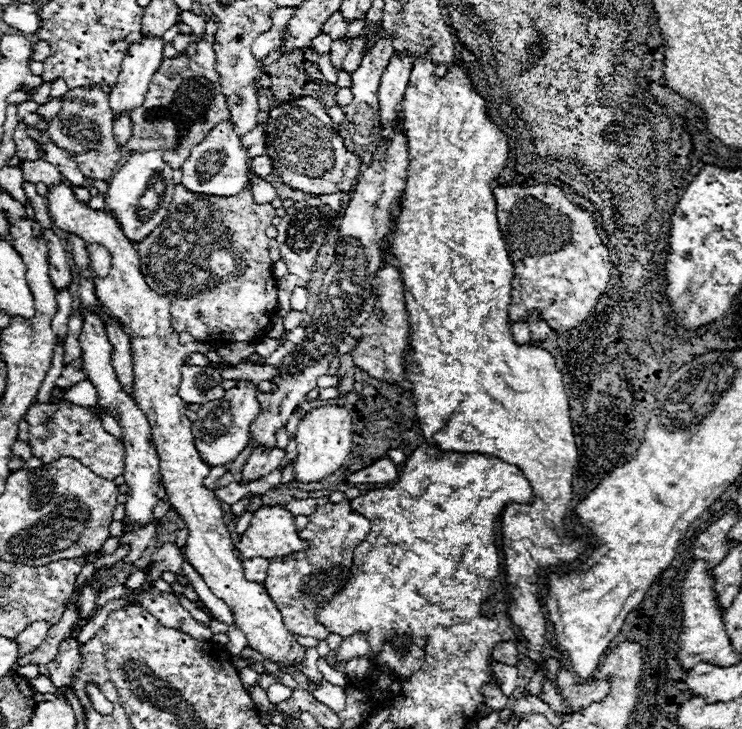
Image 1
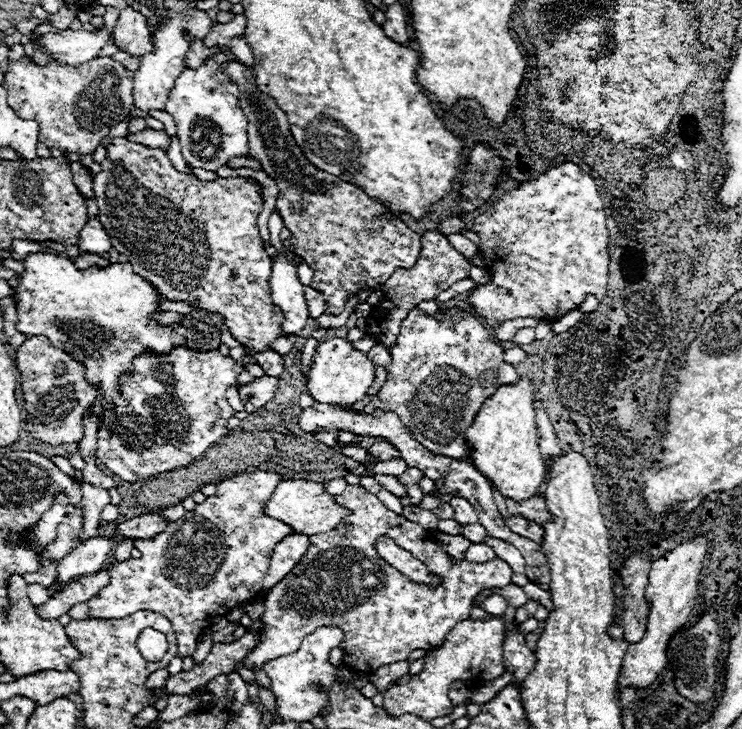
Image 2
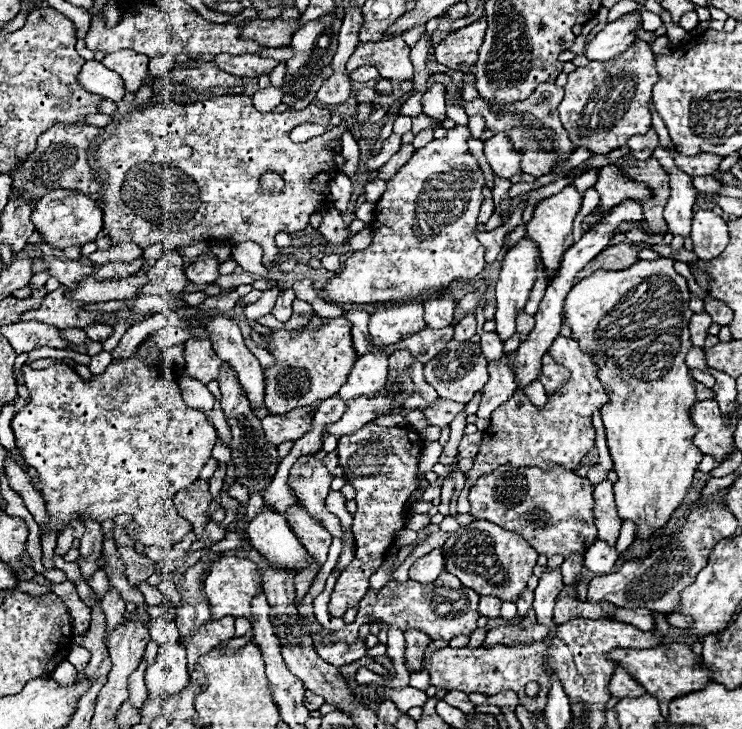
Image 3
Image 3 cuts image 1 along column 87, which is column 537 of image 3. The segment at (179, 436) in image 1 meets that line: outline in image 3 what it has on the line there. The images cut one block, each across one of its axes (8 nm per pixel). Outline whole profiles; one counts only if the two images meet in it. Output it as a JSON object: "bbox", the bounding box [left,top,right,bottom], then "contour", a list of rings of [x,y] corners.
{"bbox":[526,184,582,276],"contour":[[[570,184],[570,186],[562,188],[558,194],[540,200],[538,206],[534,208],[534,214],[532,214],[532,218],[526,226],[526,232],[540,246],[540,256],[542,256],[542,262],[544,262],[544,268],[546,268],[548,276],[554,270],[558,270],[562,254],[572,244],[572,222],[574,222],[576,214],[580,212],[580,206],[582,206],[582,194],[576,190],[574,184]]]}

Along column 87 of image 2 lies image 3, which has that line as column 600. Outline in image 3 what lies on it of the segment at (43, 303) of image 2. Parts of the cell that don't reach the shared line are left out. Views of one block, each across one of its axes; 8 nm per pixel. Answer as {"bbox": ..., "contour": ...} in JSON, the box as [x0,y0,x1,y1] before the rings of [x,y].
{"bbox":[564,258,704,540],"contour":[[[658,258],[640,260],[626,270],[596,270],[580,280],[564,302],[566,324],[572,328],[572,336],[578,340],[582,352],[590,354],[594,362],[600,364],[598,378],[610,390],[610,404],[602,408],[602,420],[614,472],[618,474],[614,500],[620,520],[634,522],[636,538],[642,540],[660,530],[682,504],[704,456],[692,446],[696,428],[690,420],[690,408],[696,402],[696,390],[690,368],[686,366],[686,352],[690,348],[688,320],[694,312],[688,308],[688,300],[690,292],[686,278],[674,270],[672,258]]]}

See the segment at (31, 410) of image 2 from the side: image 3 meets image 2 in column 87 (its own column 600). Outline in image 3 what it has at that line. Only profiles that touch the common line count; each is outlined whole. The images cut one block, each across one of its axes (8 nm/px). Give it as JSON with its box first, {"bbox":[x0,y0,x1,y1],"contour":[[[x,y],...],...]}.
{"bbox":[466,336,610,486],"contour":[[[558,336],[548,354],[568,368],[570,378],[554,392],[544,408],[530,404],[523,390],[518,389],[508,402],[504,402],[496,412],[492,412],[490,426],[484,430],[480,450],[474,458],[474,466],[466,472],[466,482],[472,486],[482,474],[494,472],[498,466],[538,466],[550,468],[560,464],[568,470],[576,470],[582,456],[594,446],[596,430],[592,426],[592,414],[610,402],[610,392],[606,384],[598,380],[598,366],[588,354],[584,354],[576,340]]]}

